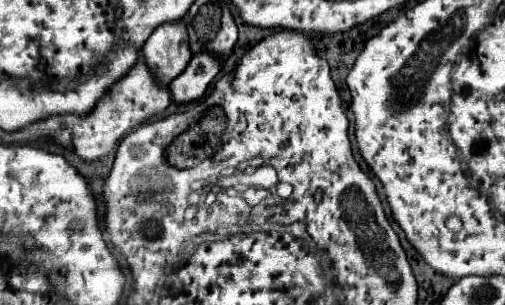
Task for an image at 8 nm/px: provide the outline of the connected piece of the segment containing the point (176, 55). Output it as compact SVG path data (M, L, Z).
M185 20L167 22L153 30L145 46L145 62L157 74L159 82L169 84L177 78L191 60L189 34Z

